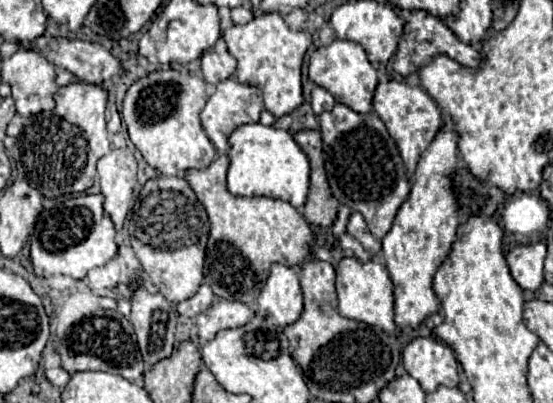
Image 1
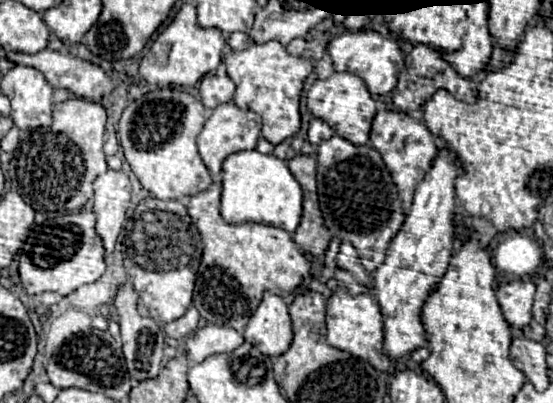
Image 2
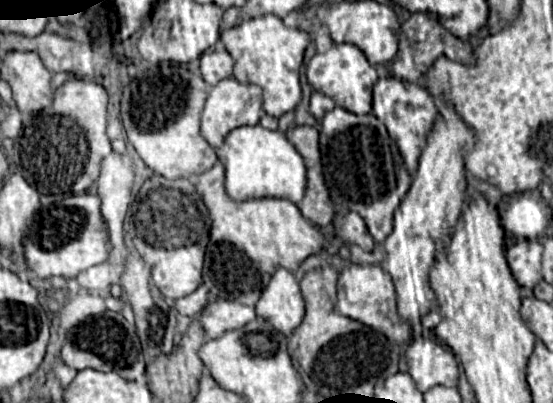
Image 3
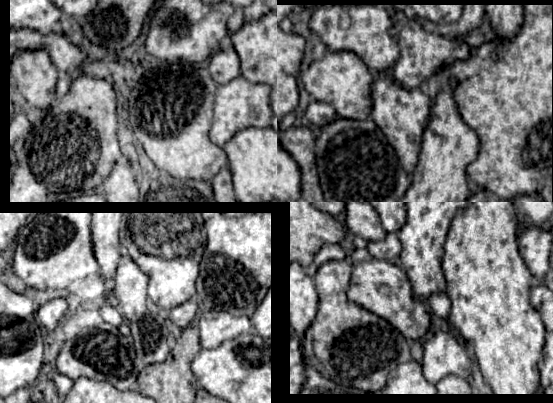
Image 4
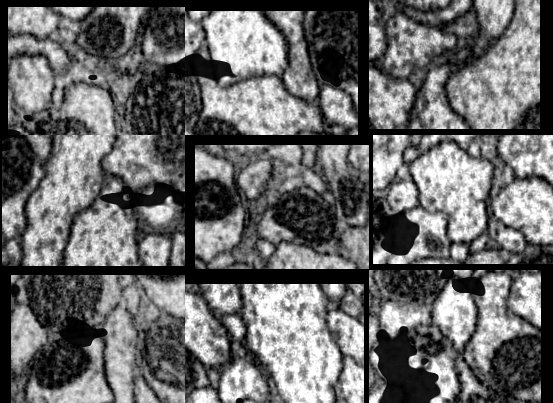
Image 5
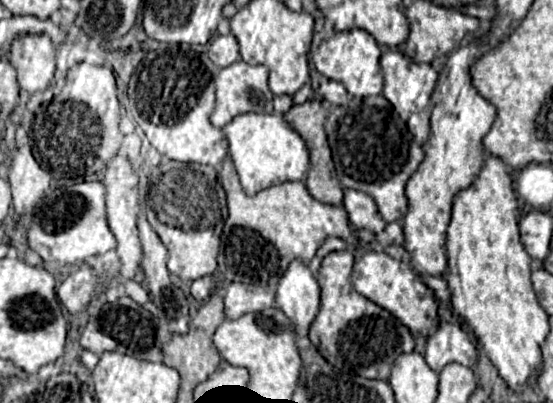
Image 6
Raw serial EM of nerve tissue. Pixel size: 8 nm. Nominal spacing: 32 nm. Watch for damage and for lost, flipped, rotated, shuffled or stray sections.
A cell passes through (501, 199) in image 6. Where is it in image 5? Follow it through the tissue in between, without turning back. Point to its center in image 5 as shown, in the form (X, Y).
(285, 310)

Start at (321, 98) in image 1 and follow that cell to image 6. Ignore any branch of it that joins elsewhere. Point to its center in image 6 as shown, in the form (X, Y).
(335, 94)

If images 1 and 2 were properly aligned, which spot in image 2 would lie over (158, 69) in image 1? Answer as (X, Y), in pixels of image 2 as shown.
(158, 91)

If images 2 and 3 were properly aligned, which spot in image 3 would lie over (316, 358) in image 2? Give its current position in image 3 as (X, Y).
(329, 329)

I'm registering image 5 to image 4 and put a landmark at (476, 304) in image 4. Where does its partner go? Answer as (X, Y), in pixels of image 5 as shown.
(273, 329)

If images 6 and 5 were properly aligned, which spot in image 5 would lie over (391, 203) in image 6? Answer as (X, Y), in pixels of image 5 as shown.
(10, 220)

